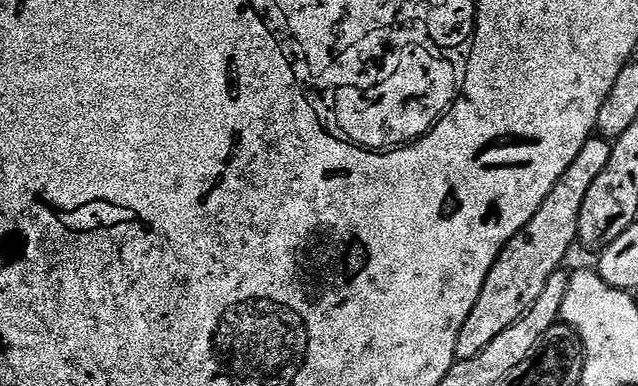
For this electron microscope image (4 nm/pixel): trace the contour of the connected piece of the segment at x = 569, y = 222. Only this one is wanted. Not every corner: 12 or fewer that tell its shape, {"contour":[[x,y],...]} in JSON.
{"contour":[[590,136],[502,248],[456,339],[480,355],[540,299],[578,241],[613,144]]}

